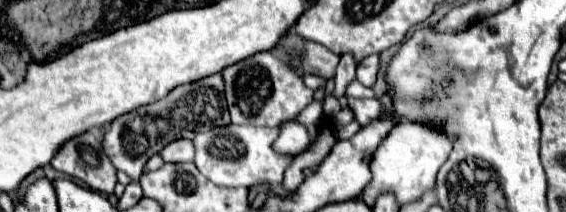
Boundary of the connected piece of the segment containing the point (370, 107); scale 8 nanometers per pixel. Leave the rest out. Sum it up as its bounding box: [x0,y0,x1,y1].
[346,95,384,127]

